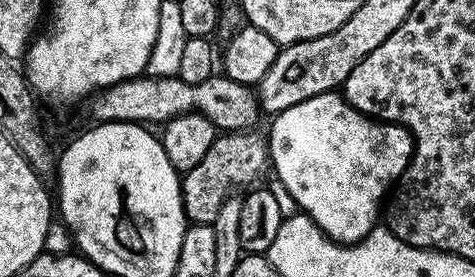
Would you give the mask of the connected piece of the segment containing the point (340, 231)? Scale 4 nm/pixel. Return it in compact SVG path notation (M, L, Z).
M338 90L316 94L277 113L268 131L269 163L282 183L281 191L286 191L302 207L299 209L320 226L325 236L332 237L337 244L355 244L379 223L388 193L414 157L414 137L402 124L371 118L355 108L349 99L345 100L342 94Z

